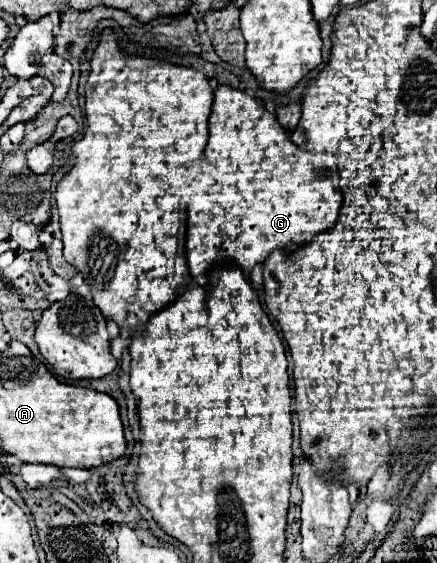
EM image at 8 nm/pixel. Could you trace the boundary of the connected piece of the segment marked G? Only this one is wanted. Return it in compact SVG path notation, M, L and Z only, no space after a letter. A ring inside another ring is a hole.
M105 29L99 35L99 45L97 45L97 49L93 53L93 59L89 63L91 63L91 73L89 73L89 79L87 79L87 85L85 85L85 99L89 99L89 107L85 107L87 131L85 131L85 135L81 139L73 141L73 145L71 145L73 165L63 175L63 179L57 183L55 199L57 199L59 219L61 219L65 259L75 269L79 269L83 273L85 281L91 285L93 301L97 303L97 307L101 307L101 313L105 317L111 317L113 321L117 321L119 327L127 327L129 331L141 329L145 325L145 321L155 311L159 311L165 305L173 303L177 299L177 295L181 295L181 291L185 291L187 283L191 281L191 275L199 285L205 285L207 283L205 273L209 269L213 269L213 267L219 267L223 261L239 265L243 269L243 273L249 275L251 269L255 267L255 263L263 263L263 259L269 255L269 251L273 251L277 247L295 249L295 247L311 241L313 235L333 227L333 223L337 221L343 197L341 197L341 189L339 189L339 173L337 173L335 157L331 153L325 153L325 151L321 153L321 151L299 149L289 139L287 129L281 127L277 117L273 113L269 113L261 103L257 103L245 91L233 89L229 85L219 85L215 89L215 99L213 99L211 83L203 73L199 73L193 67L173 65L169 61L161 61L161 59L155 59L155 57L123 53L113 29ZM109 175L117 175L117 177L111 181ZM185 207L187 207L187 239L185 239ZM97 231L101 231L103 235L107 235L111 239L115 239L113 235L117 235L117 243L97 243ZM185 249L187 249L189 269L187 269L187 263L185 263Z

